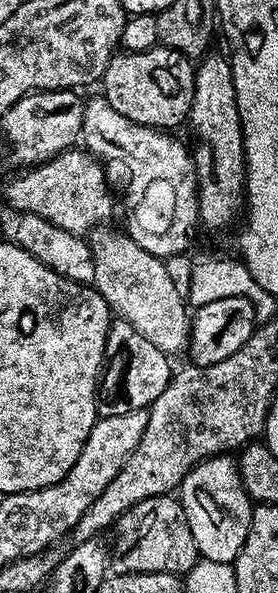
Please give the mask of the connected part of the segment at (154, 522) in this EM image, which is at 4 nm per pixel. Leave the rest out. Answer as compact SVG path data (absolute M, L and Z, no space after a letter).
M174 495L154 496L137 502L129 510L125 510L115 521L115 548L109 552L109 568L116 572L174 572L186 574L201 559L197 546L193 542L193 530L189 530L189 522L185 518L182 503Z

